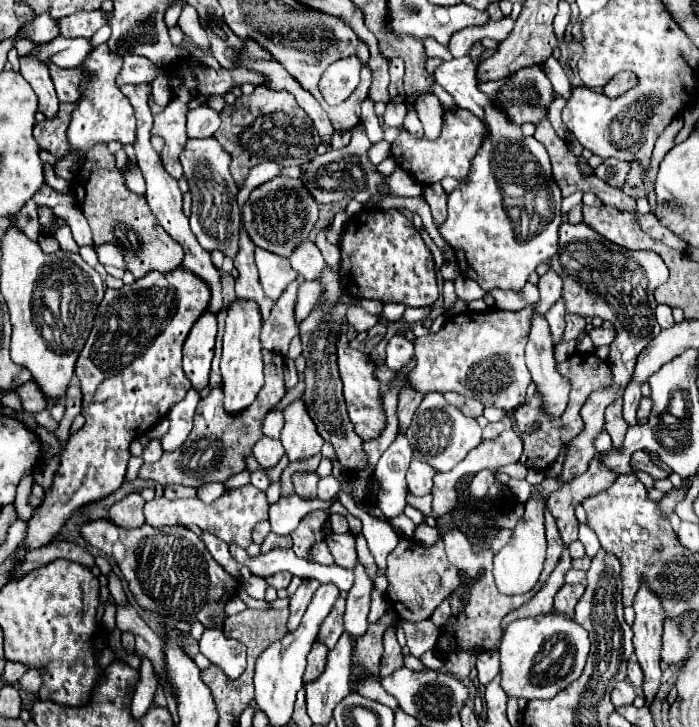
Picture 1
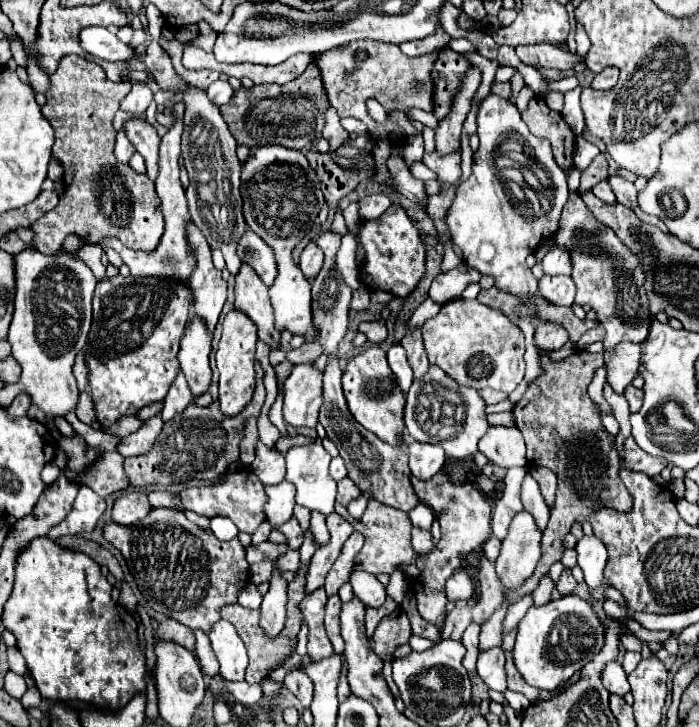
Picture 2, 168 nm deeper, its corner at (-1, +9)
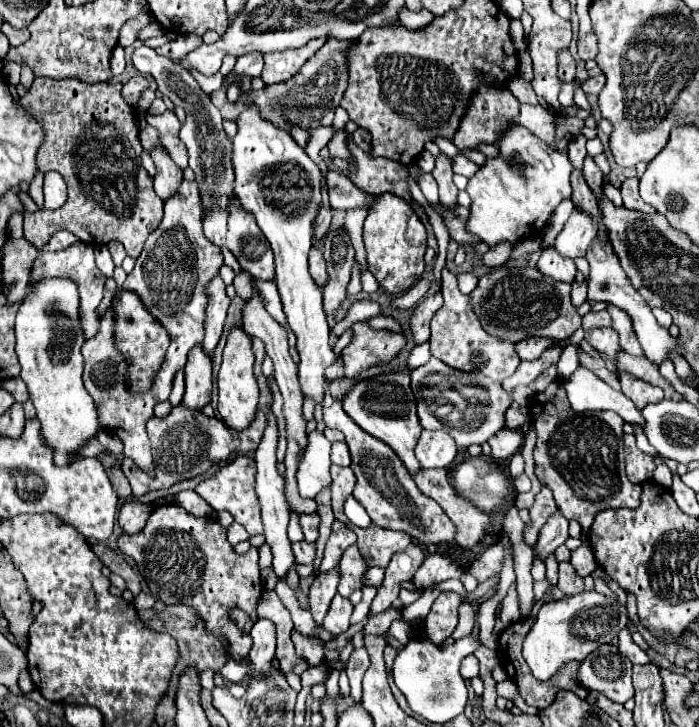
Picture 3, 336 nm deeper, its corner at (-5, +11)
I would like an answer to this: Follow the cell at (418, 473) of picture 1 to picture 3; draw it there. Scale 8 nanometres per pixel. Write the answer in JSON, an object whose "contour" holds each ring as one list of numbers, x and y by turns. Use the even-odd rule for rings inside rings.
{"contour":[[424,430,416,444,416,458,422,468,448,468,456,456,456,444,446,432]]}

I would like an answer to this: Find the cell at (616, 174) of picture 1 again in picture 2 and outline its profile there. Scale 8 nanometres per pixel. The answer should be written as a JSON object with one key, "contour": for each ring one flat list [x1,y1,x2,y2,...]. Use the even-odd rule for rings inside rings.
{"contour":[[598,154,598,156,594,158,594,162,588,166,588,170,582,172,580,187,577,193,582,196,584,192,588,192,588,190,592,189,594,184,598,184,600,180,606,180,606,178,608,178,608,162,606,162,604,154]]}

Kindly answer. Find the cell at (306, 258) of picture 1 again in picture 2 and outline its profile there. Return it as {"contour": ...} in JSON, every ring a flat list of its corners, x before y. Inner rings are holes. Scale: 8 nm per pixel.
{"contour":[[308,242,308,246,304,248,302,256,300,256,300,270,304,272,306,278,312,278,318,274,318,270,322,268,324,262,324,254,322,250,316,246,316,242]]}

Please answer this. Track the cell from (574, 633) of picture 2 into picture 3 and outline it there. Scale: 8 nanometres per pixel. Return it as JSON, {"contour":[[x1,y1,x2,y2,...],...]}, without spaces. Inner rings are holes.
{"contour":[[596,590,592,592,580,592,570,598,554,600,542,604,536,624,528,632,524,640,524,660,528,662,532,674,538,680,548,680,554,672,558,672,566,662,578,660,582,662,594,648,602,644,610,644,620,630,624,630,630,624,628,618,628,608,626,604,598,594]]}

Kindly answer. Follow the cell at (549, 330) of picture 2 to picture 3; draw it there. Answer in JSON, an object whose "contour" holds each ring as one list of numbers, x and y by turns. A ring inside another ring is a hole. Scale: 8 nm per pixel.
{"contour":[[526,338,516,344,516,352,520,360,536,360,550,344,552,344,550,338]]}

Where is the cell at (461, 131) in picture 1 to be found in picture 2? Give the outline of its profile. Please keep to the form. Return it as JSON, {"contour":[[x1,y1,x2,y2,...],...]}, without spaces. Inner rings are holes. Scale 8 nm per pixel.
{"contour":[[436,150,430,154,424,154,422,162,438,174,438,180,442,182,456,182,462,174,460,170,460,150,454,150,446,156,440,156]]}

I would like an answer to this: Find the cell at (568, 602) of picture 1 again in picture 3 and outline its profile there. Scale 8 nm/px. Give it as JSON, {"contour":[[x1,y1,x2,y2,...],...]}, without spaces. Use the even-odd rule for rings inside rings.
{"contour":[[562,562,558,566,558,588,566,594,566,596,574,596,574,594,580,594,584,590,584,580,576,574,576,570,568,564,568,562]]}

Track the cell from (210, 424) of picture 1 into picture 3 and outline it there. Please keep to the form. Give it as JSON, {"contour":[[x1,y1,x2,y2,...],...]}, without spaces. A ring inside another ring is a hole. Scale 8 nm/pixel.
{"contour":[[256,374,258,384,260,384,260,406,256,420,244,430,244,432,234,432,226,428,218,418,206,418,198,410,188,410,184,406,174,406,172,412,164,418,152,416,148,420,148,436,152,440,152,456,154,456,154,466,156,466,156,478,150,478,144,474,132,460,122,462,122,470,126,478,130,480,134,496,144,496,150,490,168,490,172,484,194,478,204,474,214,462,226,460,232,452,248,452,254,450,262,438,264,426,266,426,266,408,272,404,272,394,266,386,266,378,262,374]]}

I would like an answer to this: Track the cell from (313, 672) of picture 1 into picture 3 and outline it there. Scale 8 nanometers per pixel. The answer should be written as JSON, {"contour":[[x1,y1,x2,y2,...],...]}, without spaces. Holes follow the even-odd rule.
{"contour":[[338,564,330,572,314,576,314,584,310,586,308,598,310,598,310,612,318,624,322,624,322,620,328,612,328,606,336,594,336,588,338,588,338,580,340,580]]}

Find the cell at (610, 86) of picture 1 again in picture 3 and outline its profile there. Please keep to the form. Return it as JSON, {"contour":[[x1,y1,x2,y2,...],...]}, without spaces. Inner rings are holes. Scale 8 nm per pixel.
{"contour":[[600,74,600,76,596,76,596,78,588,78,586,82,582,82,582,90,584,90,584,94,598,96,598,94,600,94,600,90,604,88,604,82,606,82,604,74]]}

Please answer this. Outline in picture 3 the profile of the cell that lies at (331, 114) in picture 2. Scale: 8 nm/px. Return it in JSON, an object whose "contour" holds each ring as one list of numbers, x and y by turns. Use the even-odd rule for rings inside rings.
{"contour":[[348,136,348,148,356,158,356,172,352,170,350,180,364,192,372,196,380,196,384,192,392,192,402,196,406,202,412,202,410,188,408,188,408,168,384,160,384,158,370,158,362,148,358,148,352,138]]}

